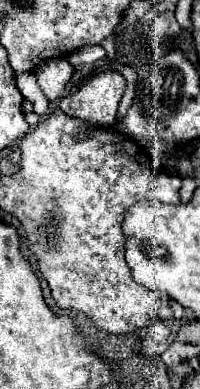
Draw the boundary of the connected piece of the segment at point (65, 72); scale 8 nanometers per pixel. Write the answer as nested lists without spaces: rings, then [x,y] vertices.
[[[64,58],[44,60],[34,70],[40,88],[42,88],[44,96],[50,102],[54,102],[56,98],[62,96],[66,82],[72,78],[72,72],[74,72],[74,66],[68,60],[64,60]]]

